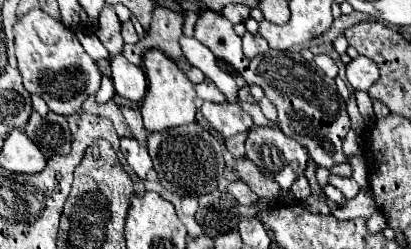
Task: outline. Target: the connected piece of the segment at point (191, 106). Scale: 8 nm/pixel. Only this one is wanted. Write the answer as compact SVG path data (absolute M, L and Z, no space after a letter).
M149 49L143 57L143 67L147 73L147 93L141 103L141 115L145 129L149 133L169 129L169 127L179 127L179 125L189 125L197 121L197 93L193 83L187 79L187 75L161 51Z

